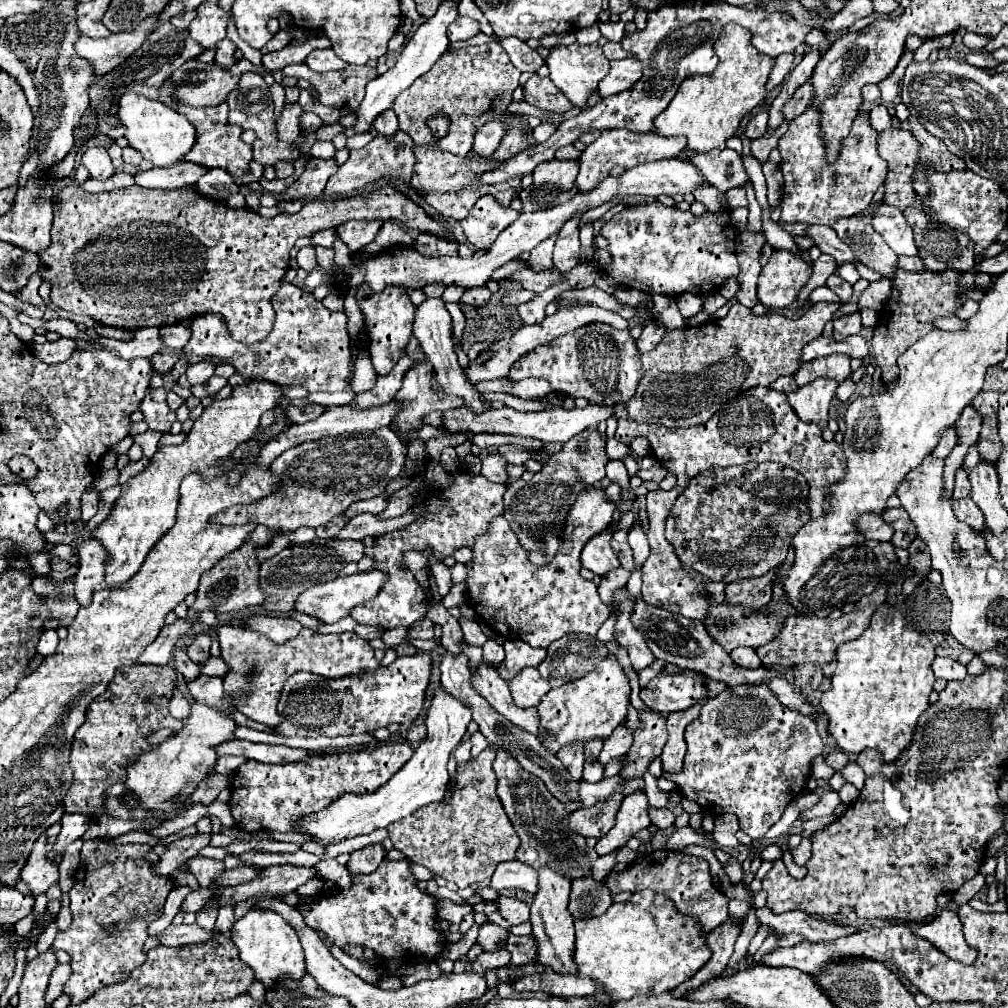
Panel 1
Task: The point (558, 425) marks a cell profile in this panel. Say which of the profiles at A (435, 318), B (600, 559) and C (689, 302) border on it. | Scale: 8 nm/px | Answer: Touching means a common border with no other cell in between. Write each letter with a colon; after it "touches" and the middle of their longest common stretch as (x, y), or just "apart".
A: touches (475, 411)
B: apart
C: apart

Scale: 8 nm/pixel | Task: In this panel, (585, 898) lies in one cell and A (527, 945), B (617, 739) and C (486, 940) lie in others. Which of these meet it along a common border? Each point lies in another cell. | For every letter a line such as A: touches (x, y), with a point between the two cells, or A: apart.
A: apart
B: apart
C: apart

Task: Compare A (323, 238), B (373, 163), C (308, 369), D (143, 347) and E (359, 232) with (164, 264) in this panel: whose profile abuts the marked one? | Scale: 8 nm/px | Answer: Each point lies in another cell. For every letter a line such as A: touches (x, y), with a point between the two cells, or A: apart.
A: touches (321, 230)
B: touches (356, 192)
C: touches (227, 325)
D: touches (147, 326)
E: touches (359, 219)

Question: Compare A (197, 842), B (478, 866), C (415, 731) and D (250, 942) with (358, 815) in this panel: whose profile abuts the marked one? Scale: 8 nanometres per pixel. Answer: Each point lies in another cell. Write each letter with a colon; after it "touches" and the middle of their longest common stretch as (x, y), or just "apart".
A: apart
B: touches (413, 812)
C: touches (425, 735)
D: apart

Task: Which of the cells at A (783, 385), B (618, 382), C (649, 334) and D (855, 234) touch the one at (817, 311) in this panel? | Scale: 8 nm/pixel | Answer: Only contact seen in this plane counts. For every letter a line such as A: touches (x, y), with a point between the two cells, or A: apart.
A: touches (779, 377)
B: touches (639, 381)
C: touches (656, 344)
D: apart

